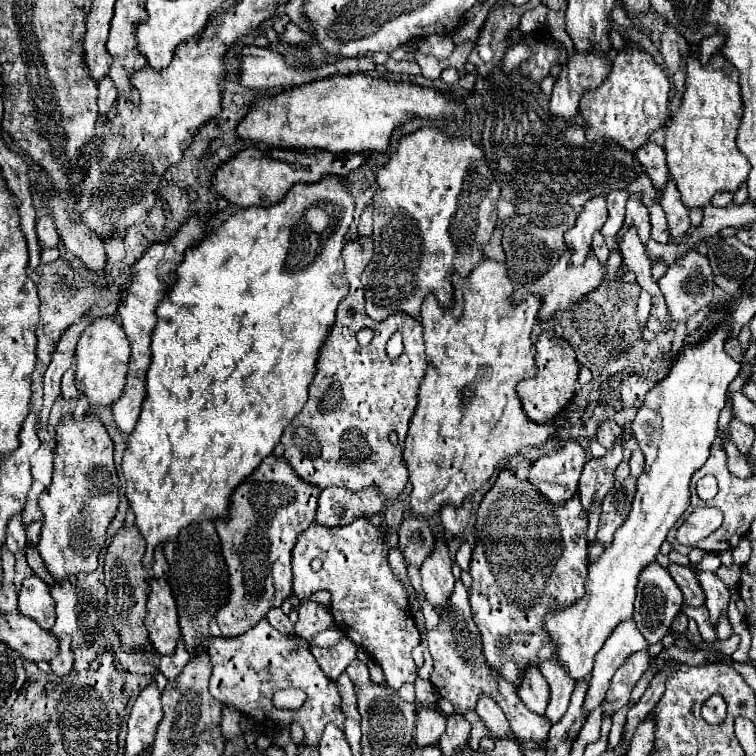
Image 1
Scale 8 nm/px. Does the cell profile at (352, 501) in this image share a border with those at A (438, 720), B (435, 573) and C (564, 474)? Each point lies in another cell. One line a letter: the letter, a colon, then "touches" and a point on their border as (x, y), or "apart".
A: apart
B: apart
C: apart

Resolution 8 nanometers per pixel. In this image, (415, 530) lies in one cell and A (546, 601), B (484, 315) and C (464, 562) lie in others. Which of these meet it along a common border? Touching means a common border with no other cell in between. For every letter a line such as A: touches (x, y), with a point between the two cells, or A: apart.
A: apart
B: touches (416, 515)
C: apart

